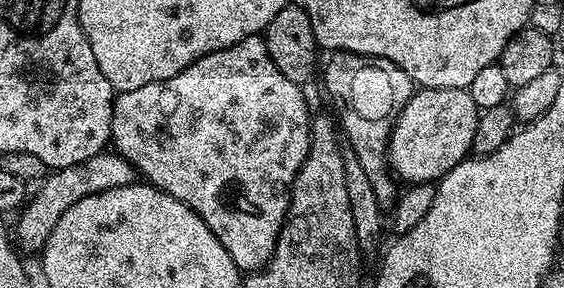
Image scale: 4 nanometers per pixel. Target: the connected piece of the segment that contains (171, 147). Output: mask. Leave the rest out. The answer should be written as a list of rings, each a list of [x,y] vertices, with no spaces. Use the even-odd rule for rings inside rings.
[[[258,35],[248,37],[239,43],[235,43],[226,49],[211,51],[195,63],[191,63],[179,75],[171,75],[171,79],[163,79],[159,83],[146,83],[138,87],[136,91],[123,91],[117,93],[113,98],[113,118],[111,119],[112,148],[127,163],[131,163],[138,174],[148,184],[154,185],[156,189],[162,189],[167,195],[187,203],[211,227],[211,231],[227,247],[227,255],[237,264],[242,271],[256,271],[268,266],[271,255],[275,251],[275,243],[281,234],[281,228],[285,222],[285,216],[289,214],[289,193],[293,190],[293,181],[297,173],[303,167],[309,150],[309,135],[311,132],[311,112],[309,105],[305,102],[306,90],[300,85],[291,83],[275,63],[271,63],[271,55],[267,55],[267,43],[264,36]]]

